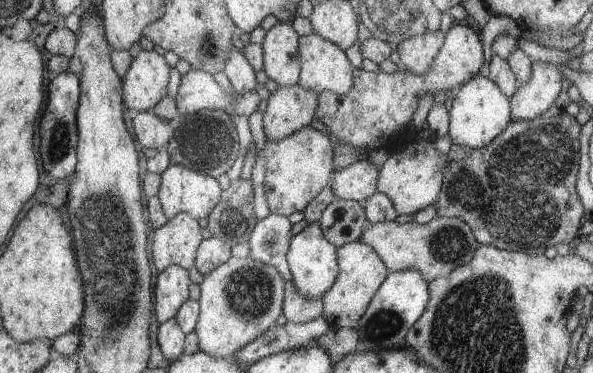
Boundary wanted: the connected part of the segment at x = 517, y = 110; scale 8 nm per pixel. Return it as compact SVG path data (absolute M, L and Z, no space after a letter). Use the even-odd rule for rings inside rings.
M533 61L531 69L529 81L509 97L513 121L533 121L545 114L561 93L564 78L553 63Z

